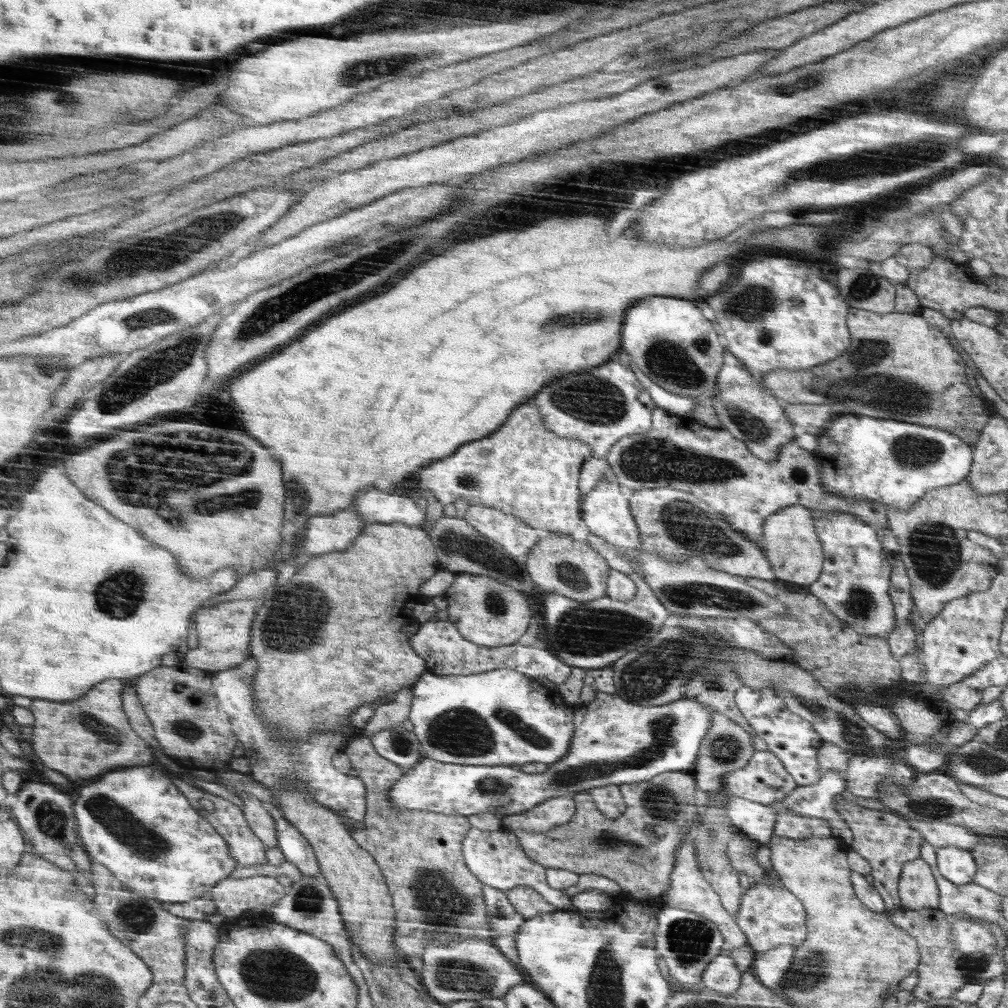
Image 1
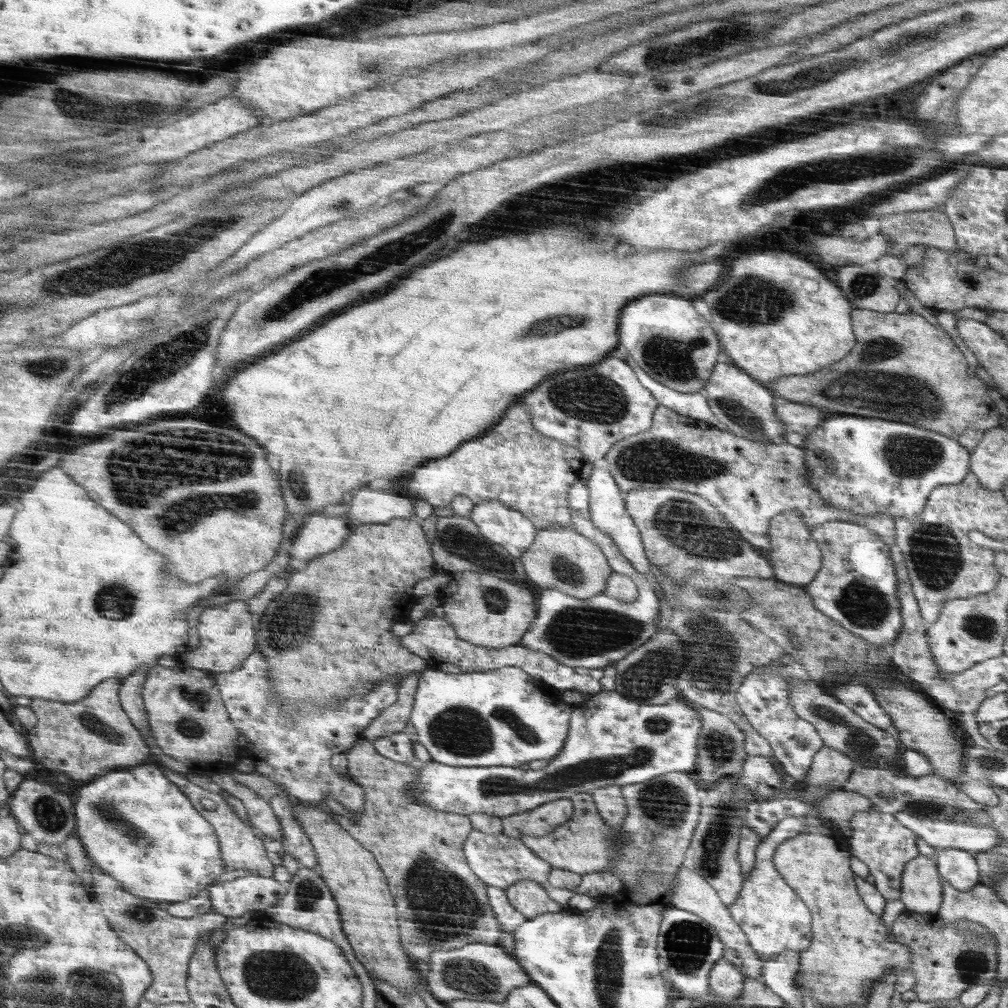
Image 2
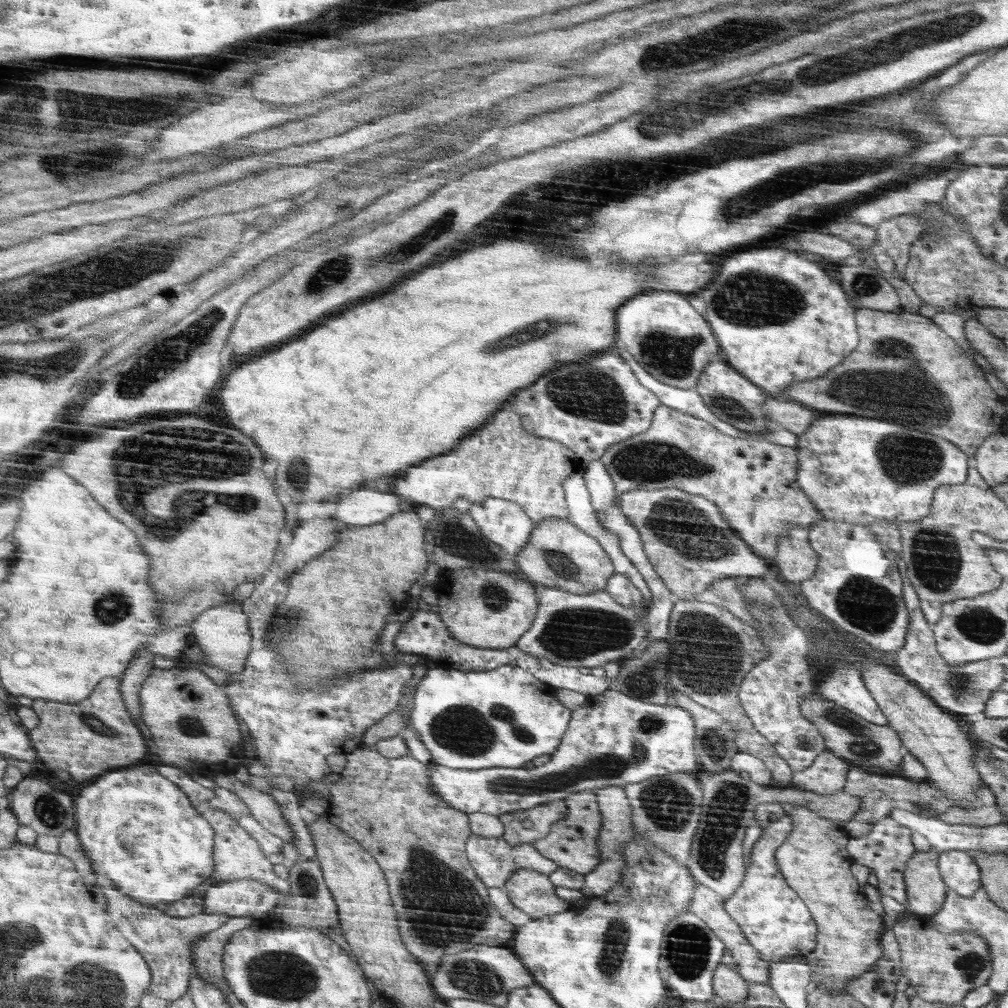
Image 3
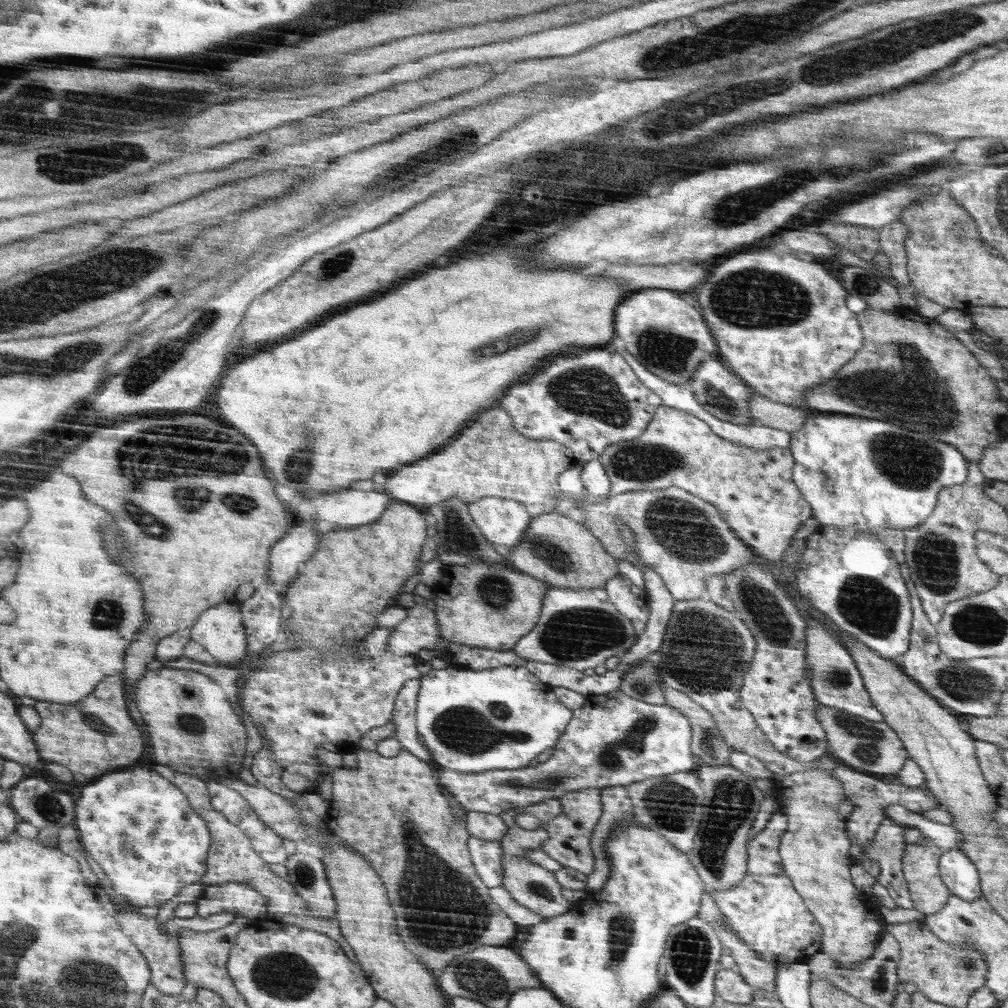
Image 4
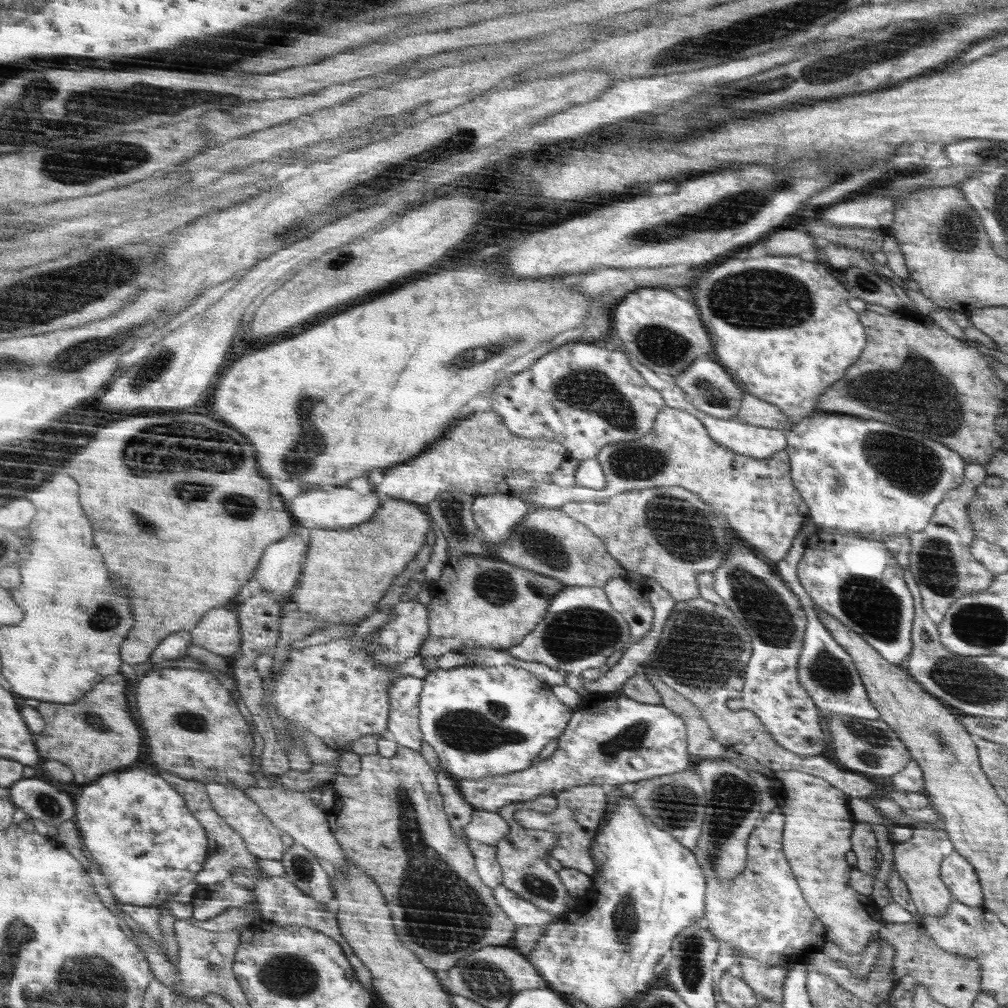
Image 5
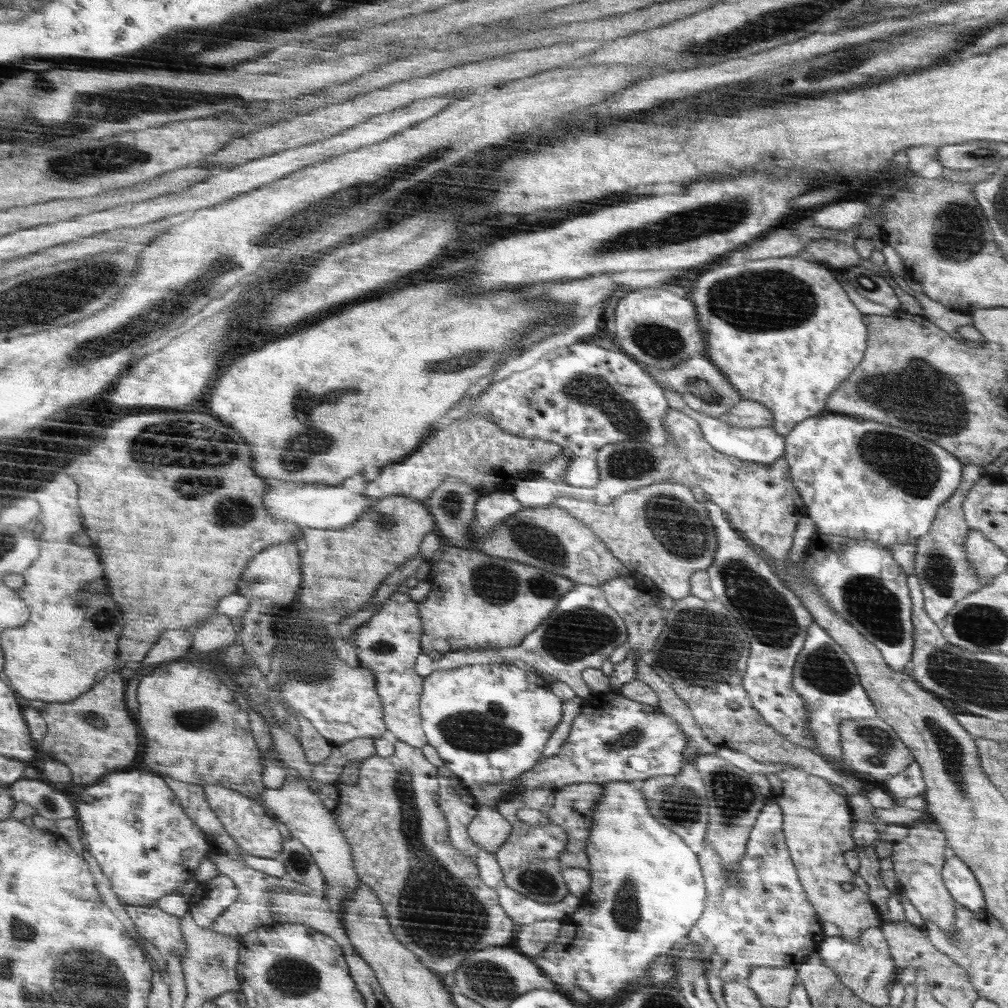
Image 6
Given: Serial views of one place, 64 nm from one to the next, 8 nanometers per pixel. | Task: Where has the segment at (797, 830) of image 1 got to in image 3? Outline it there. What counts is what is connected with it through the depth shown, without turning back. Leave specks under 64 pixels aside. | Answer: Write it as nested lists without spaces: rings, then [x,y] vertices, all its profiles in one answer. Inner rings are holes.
[[[785,816],[770,822],[762,836],[750,851],[750,866],[745,870],[745,878],[731,898],[723,902],[723,908],[739,924],[746,939],[768,963],[778,962],[786,957],[803,957],[814,951],[817,926],[805,902],[797,896],[796,890],[786,882],[777,864],[777,848],[790,835],[793,820]]]

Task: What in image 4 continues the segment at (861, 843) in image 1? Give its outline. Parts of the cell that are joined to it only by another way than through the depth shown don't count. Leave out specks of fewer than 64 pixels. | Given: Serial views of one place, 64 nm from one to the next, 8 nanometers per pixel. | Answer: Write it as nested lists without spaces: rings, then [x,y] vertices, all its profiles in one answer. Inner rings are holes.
[[[884,819],[876,829],[872,843],[862,851],[860,845],[850,847],[850,854],[855,856],[857,863],[878,864],[880,876],[877,883],[885,888],[893,902],[901,908],[912,909],[913,903],[909,896],[907,883],[903,875],[902,856],[907,840],[904,838],[905,826],[895,823],[892,819]]]

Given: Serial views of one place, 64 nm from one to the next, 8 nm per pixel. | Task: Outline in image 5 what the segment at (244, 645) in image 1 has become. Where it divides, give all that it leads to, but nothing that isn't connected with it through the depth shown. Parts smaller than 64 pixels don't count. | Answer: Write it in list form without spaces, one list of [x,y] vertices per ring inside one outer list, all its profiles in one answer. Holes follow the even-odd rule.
[[[230,605],[210,611],[191,633],[194,636],[194,644],[228,661],[236,661],[241,650],[242,635],[238,624],[238,611]]]

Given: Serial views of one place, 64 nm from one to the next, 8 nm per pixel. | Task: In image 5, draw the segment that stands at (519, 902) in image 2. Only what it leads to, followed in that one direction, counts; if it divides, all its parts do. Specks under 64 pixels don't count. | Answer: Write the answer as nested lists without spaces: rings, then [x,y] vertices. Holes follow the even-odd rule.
[[[542,794],[534,800],[514,802],[508,804],[504,809],[498,810],[497,813],[508,823],[510,832],[496,845],[497,860],[500,861],[501,873],[504,874],[502,884],[506,888],[512,889],[521,900],[526,900],[530,905],[554,916],[568,913],[568,893],[565,886],[562,885],[561,878],[558,877],[558,870],[549,868],[549,865],[545,864],[546,857],[550,857],[554,843],[558,843],[558,836],[548,831],[524,828],[514,820],[514,814],[518,810],[536,810],[540,814],[548,814],[548,812],[556,810],[556,806],[558,803],[555,796]]]

